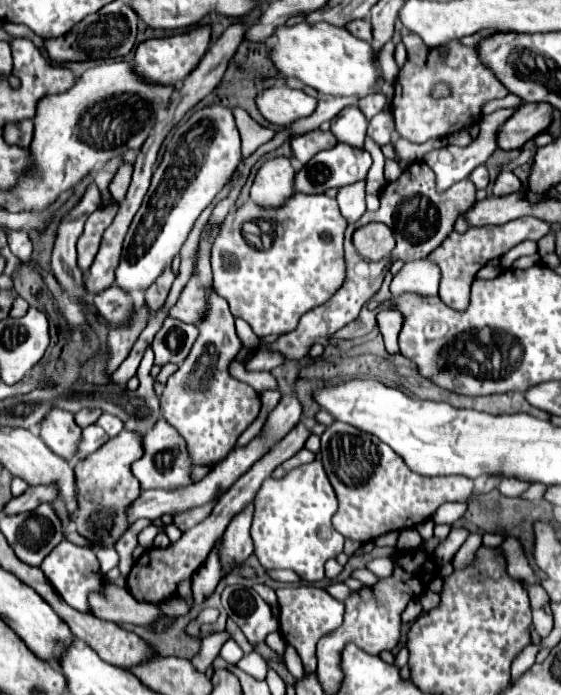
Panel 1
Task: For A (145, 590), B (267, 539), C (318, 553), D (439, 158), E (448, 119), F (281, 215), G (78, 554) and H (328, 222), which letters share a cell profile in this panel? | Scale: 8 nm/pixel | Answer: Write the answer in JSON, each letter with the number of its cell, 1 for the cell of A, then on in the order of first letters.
{"A":1,"B":2,"C":2,"D":3,"E":4,"F":5,"G":6,"H":5}

